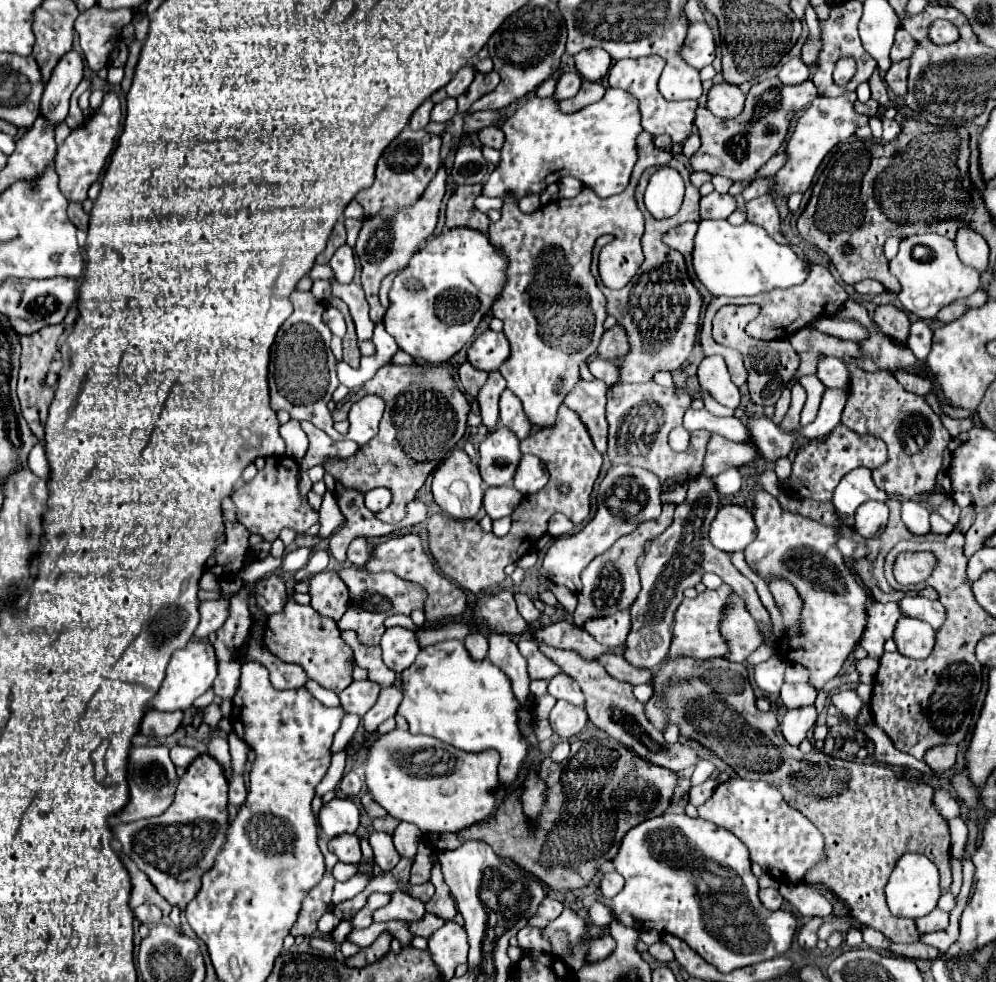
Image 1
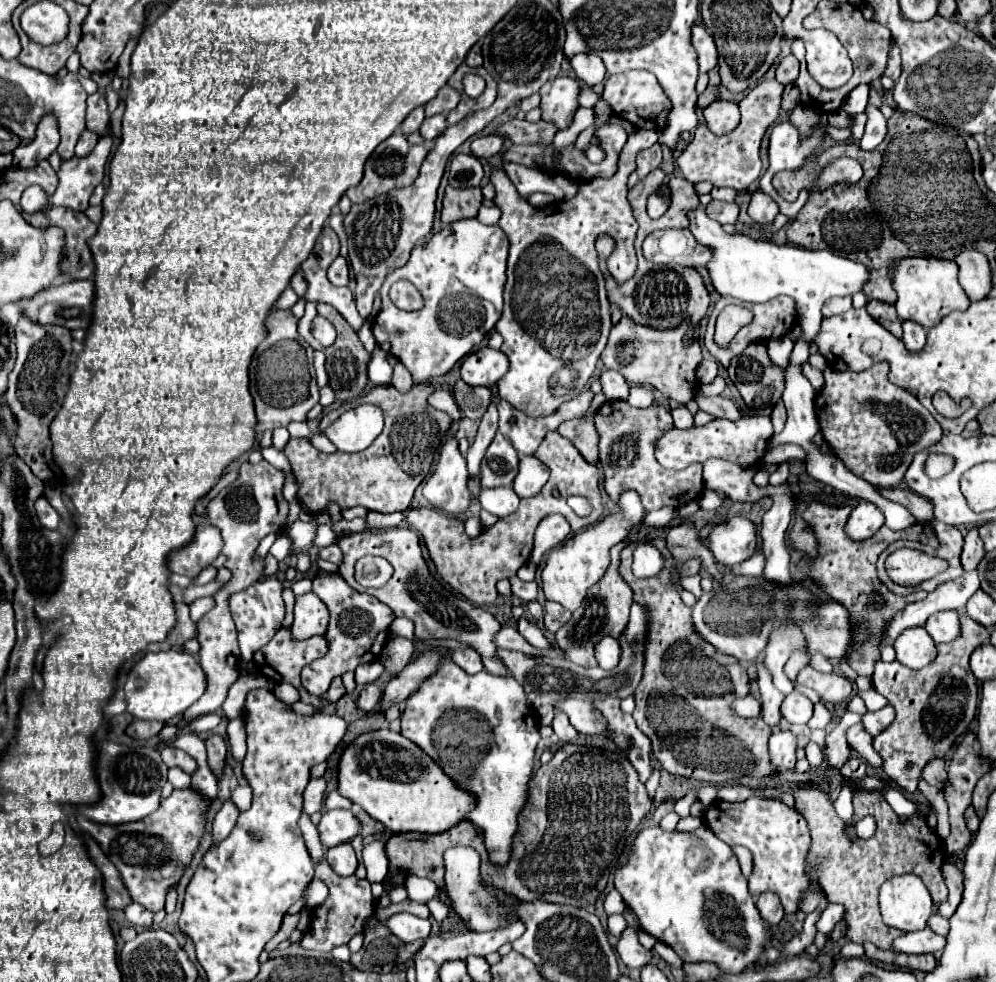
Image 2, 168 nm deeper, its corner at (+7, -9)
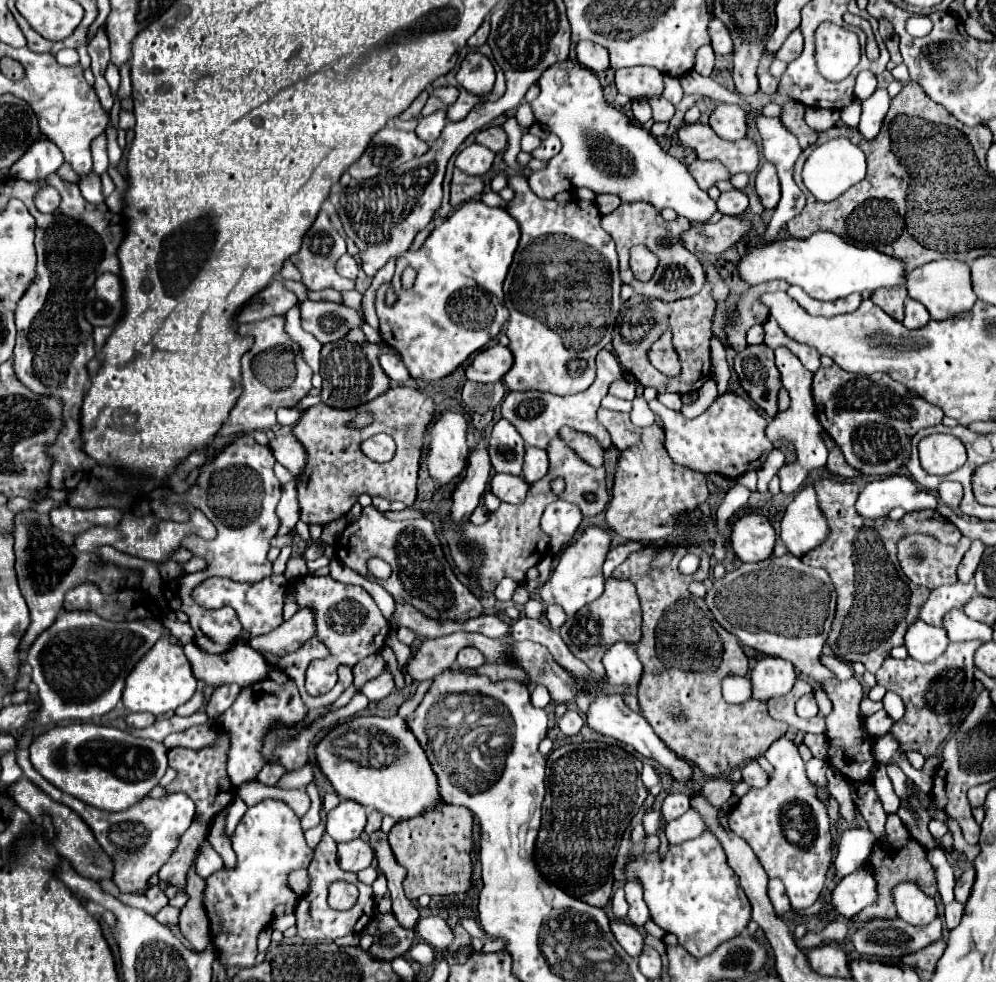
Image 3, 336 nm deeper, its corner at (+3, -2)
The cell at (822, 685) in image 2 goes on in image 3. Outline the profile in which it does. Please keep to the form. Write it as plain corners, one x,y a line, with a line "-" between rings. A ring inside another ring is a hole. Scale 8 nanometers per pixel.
853,677
849,681
823,681
821,687
829,695
833,703
831,715
825,717
825,739
829,745
827,763
835,767
843,777
847,777
851,783
873,783
873,767
875,767
875,755
873,755
873,737
865,731
865,721
859,713
859,705
863,699
863,687

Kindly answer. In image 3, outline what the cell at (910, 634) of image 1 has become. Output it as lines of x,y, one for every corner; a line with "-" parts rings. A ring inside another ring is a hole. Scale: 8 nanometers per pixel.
915,621
905,635
905,647
909,655
921,663
931,663
937,657
941,657
947,645
949,639
943,627
933,627
923,621

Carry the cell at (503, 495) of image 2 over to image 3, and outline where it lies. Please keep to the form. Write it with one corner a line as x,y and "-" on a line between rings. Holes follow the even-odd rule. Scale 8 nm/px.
497,473
491,479
491,491
505,503
523,503
529,485
525,483
523,477
515,477
515,475
505,475
505,473

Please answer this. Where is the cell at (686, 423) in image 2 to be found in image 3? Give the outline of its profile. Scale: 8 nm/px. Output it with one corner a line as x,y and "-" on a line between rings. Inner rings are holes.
661,393
657,399
659,399
665,407
669,407
669,409
673,409
673,411
679,411
679,409
683,407
681,395
677,395
677,393

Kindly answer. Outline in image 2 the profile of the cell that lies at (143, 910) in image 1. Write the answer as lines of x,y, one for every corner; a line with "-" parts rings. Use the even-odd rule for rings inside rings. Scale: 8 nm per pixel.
129,904
125,908
125,916
137,928
149,928
153,924
153,912
149,912
145,906
139,904

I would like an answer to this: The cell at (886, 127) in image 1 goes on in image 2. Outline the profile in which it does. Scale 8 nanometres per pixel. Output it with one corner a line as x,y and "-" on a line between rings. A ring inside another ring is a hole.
867,106
865,112
867,112
869,120
867,120
867,126
865,126
865,134
861,138
861,148
863,150
875,150
887,134
887,120
881,114
881,110
875,108
875,106

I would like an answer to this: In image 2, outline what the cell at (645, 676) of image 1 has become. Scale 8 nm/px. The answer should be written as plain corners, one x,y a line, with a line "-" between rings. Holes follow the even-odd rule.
623,540
621,544
617,544
611,550
611,564
609,564
605,576
591,590
587,590
587,598
583,600
583,606
579,606
579,610
573,612
573,618
557,630
557,644
565,650
567,658
579,666
587,666
587,668
597,666
597,660
593,656
593,644
599,642
605,634
619,638
623,628
627,626
629,608
633,604
633,594
631,594
631,588
627,586
627,582
623,582
623,578
617,574
619,562
621,562
619,552
627,544
629,544
629,540

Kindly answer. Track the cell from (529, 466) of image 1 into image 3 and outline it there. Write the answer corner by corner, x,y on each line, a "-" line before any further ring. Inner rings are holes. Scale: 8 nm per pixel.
527,447
525,463
523,463
523,477
525,477
525,481
529,485
535,483
535,481
539,481
541,477
545,477
547,469
549,469
547,451
543,451
539,447

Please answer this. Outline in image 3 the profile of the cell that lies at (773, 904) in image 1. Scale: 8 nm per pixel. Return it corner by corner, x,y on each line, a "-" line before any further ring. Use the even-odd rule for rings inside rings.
771,879
769,881
769,899
771,899
773,909
775,909
777,915
783,915
785,911
791,909
789,899
785,895
785,887
783,887
783,883
779,879

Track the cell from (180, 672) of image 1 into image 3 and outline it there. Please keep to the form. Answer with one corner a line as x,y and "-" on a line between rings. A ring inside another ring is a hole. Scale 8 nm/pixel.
165,633
127,675
121,701
125,705
125,711
149,711
153,715
161,715
175,711
179,705
189,701
195,693
195,687
197,681
191,673
191,665
183,653
183,647
173,645
169,641
169,633

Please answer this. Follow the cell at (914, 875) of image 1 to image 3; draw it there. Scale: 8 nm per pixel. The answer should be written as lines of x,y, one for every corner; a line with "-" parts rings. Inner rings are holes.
899,883
893,889
893,897
897,915
911,925
927,925
939,915
935,899
927,897
915,883

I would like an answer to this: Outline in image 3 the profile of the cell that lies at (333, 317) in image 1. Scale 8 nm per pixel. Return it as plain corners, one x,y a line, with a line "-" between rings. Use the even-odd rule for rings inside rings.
303,301
301,327
311,333
319,343
331,343
345,337
351,329
365,325
363,309
357,311
343,303
331,301

